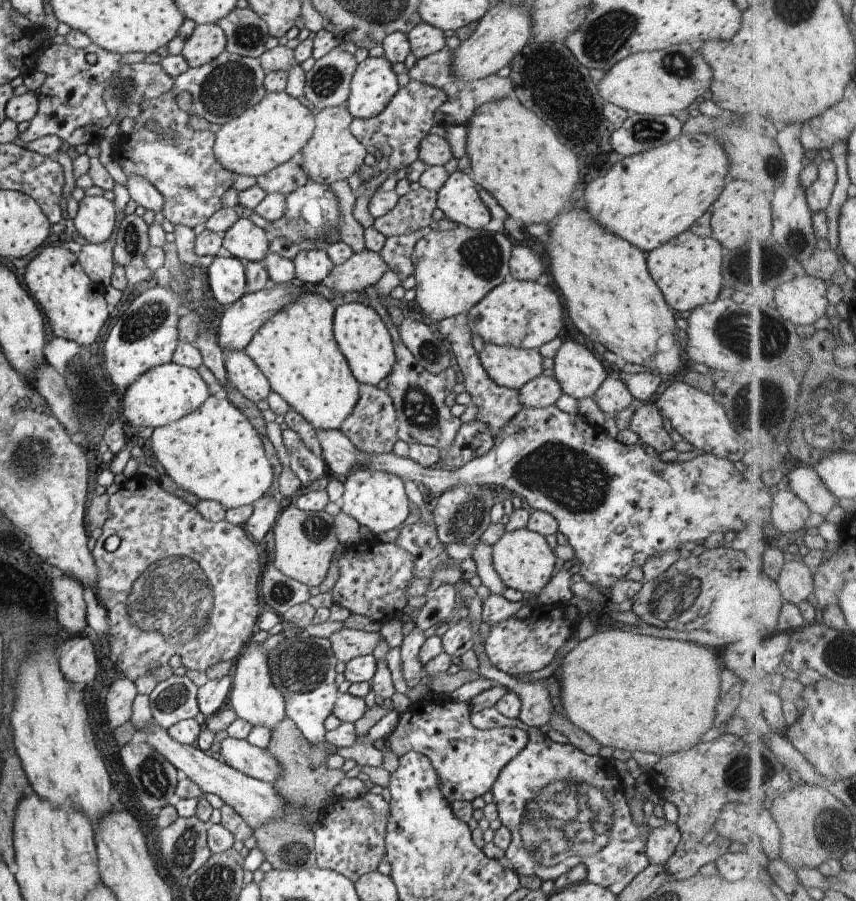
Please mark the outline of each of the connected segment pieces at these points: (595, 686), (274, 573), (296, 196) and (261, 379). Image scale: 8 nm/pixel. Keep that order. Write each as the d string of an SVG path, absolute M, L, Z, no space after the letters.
M624 626L597 631L590 638L580 641L563 658L557 680L567 720L590 734L601 746L631 753L652 752L664 757L691 749L713 727L723 668L722 658L702 644L635 634Z
M274 565L264 567L260 580L260 596L266 606L282 616L293 606L310 598L310 587L282 574Z
M308 182L285 196L286 206L284 216L272 221L264 229L271 241L274 237L284 237L286 240L297 243L302 239L323 241L329 237L332 229L338 229L338 200L330 187L324 183Z
M226 351L224 354L230 384L252 402L266 400L271 386L256 363L245 351Z

